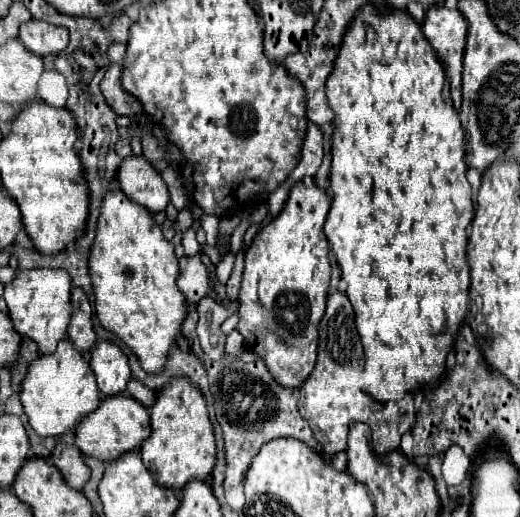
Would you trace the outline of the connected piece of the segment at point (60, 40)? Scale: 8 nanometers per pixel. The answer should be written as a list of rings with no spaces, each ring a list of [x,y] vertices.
[[[29,20],[19,26],[19,42],[37,56],[59,54],[69,42],[69,32],[63,26],[49,24],[45,20]]]

